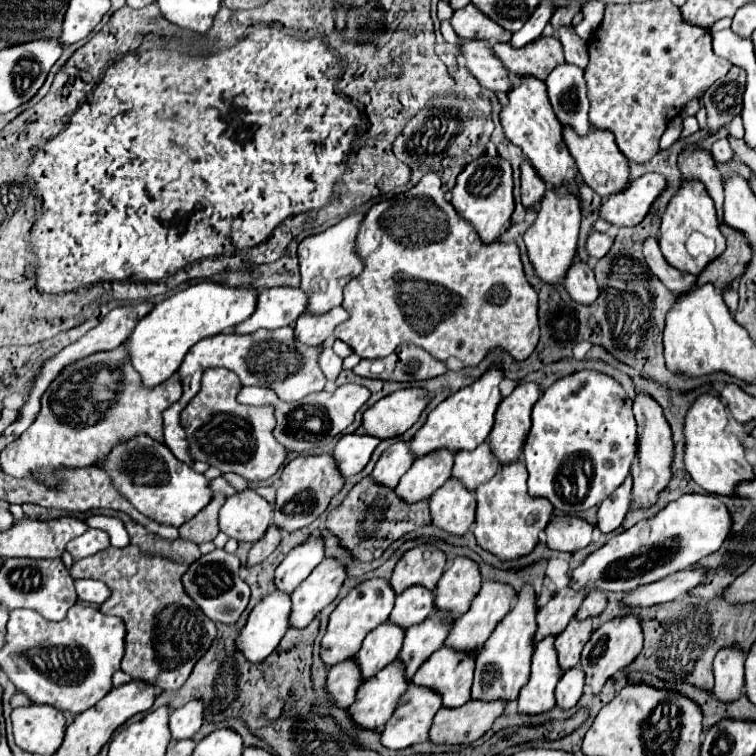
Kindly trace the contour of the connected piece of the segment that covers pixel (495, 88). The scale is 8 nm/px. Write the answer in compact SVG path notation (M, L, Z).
M463 41L461 57L465 59L467 69L477 77L481 87L491 89L497 95L507 95L513 89L509 71L499 59L495 59L495 51L489 41Z

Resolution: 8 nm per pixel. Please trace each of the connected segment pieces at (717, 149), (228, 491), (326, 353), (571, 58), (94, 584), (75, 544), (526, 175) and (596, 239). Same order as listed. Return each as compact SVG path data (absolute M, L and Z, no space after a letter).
M727 139L715 141L711 153L713 153L713 159L715 159L717 163L727 163L727 161L731 161L731 159L735 157L735 153L733 153L733 149L729 147L729 141L727 141Z
M223 477L213 479L213 481L211 481L211 489L213 489L213 493L221 493L221 491L223 491L227 497L237 493L237 489L233 489L233 487L231 487L231 485L229 485L229 483L223 479Z
M325 347L319 355L319 365L321 365L321 371L325 373L325 377L329 381L335 381L343 369L343 359L339 355L335 355L335 351L331 347Z
M559 29L559 41L561 41L563 49L565 49L567 63L573 63L573 65L585 69L587 63L589 63L585 41L579 39L573 29Z
M81 579L81 581L75 581L75 587L77 587L79 599L85 601L85 603L91 603L91 605L101 605L111 595L109 587L105 583L101 583L101 581Z
M87 529L87 533L83 533L81 537L73 539L67 545L67 551L73 555L73 559L83 559L87 555L99 553L103 549L107 549L109 545L109 535L101 529Z
M523 161L521 165L521 201L523 201L523 207L529 209L529 207L537 207L539 201L543 199L547 187L543 183L543 179L533 171L533 167Z
M593 233L593 235L587 239L587 251L589 251L589 255L595 257L595 259L605 257L611 247L613 247L613 237L607 235L607 233Z

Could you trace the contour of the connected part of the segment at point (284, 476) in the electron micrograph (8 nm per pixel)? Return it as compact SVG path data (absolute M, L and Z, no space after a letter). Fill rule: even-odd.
M299 455L289 461L281 473L281 485L277 489L275 525L285 531L301 529L313 523L329 505L329 501L343 489L345 479L337 471L333 455Z

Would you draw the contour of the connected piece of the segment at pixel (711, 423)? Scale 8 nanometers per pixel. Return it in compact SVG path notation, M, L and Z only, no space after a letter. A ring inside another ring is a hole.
M701 395L685 417L685 467L693 481L711 495L737 497L737 485L753 481L753 467L745 461L745 449L739 439L727 431L729 415L719 397Z

